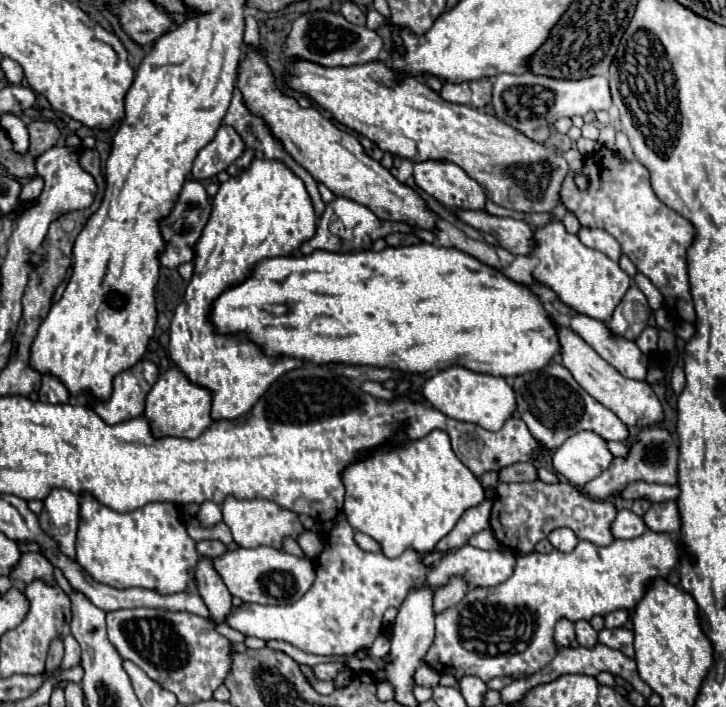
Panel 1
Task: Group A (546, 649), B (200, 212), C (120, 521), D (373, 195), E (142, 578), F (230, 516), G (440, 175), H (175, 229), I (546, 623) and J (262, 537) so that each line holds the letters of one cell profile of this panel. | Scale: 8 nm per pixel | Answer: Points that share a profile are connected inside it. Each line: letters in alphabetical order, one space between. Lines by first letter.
A I
B H
C E
D
F J
G

